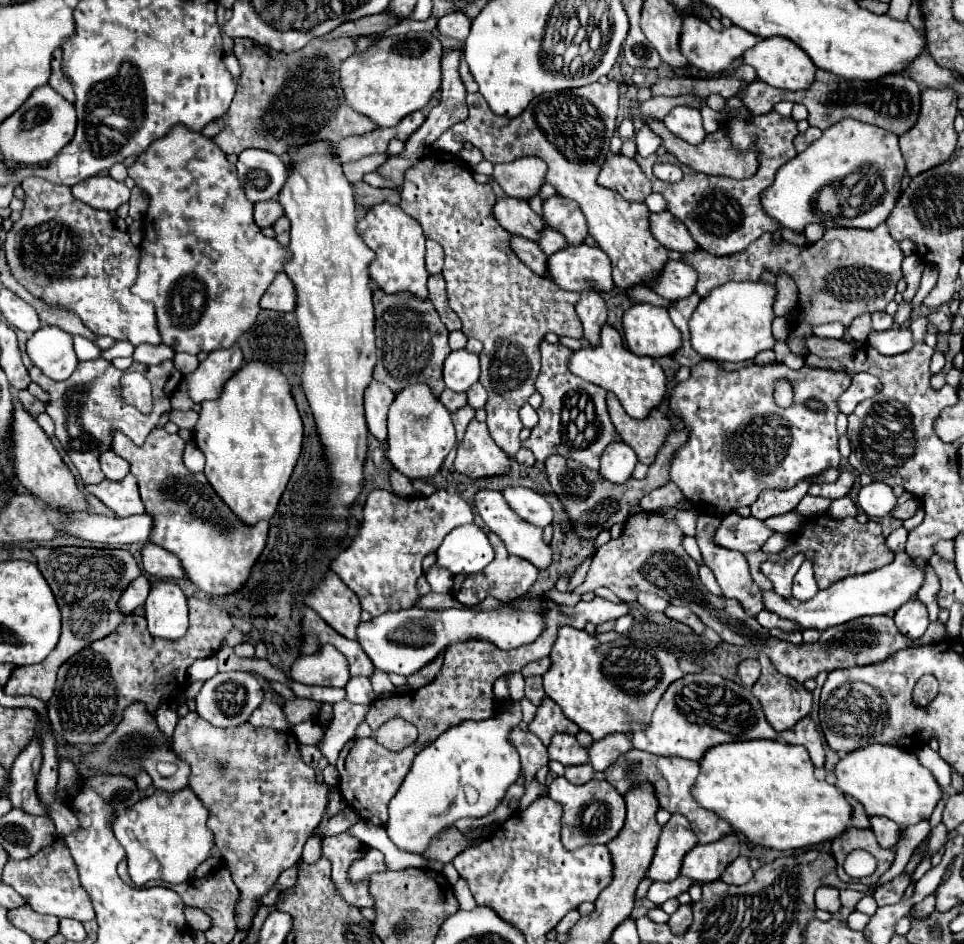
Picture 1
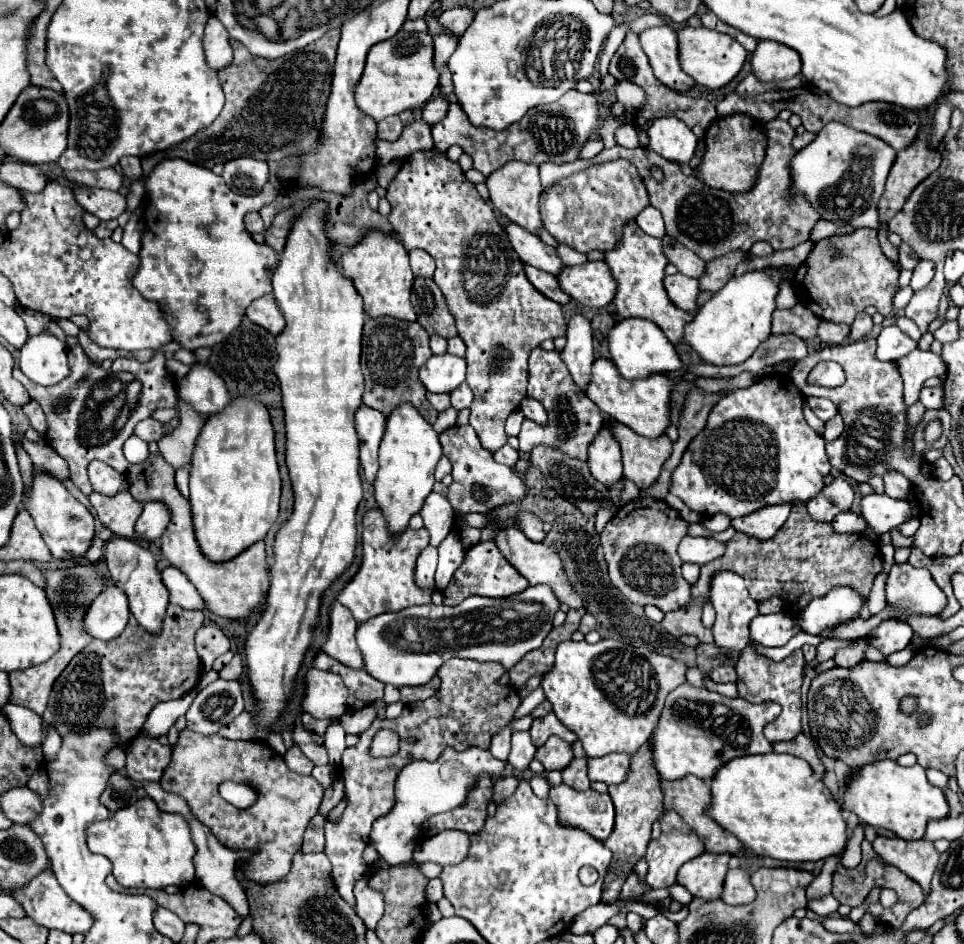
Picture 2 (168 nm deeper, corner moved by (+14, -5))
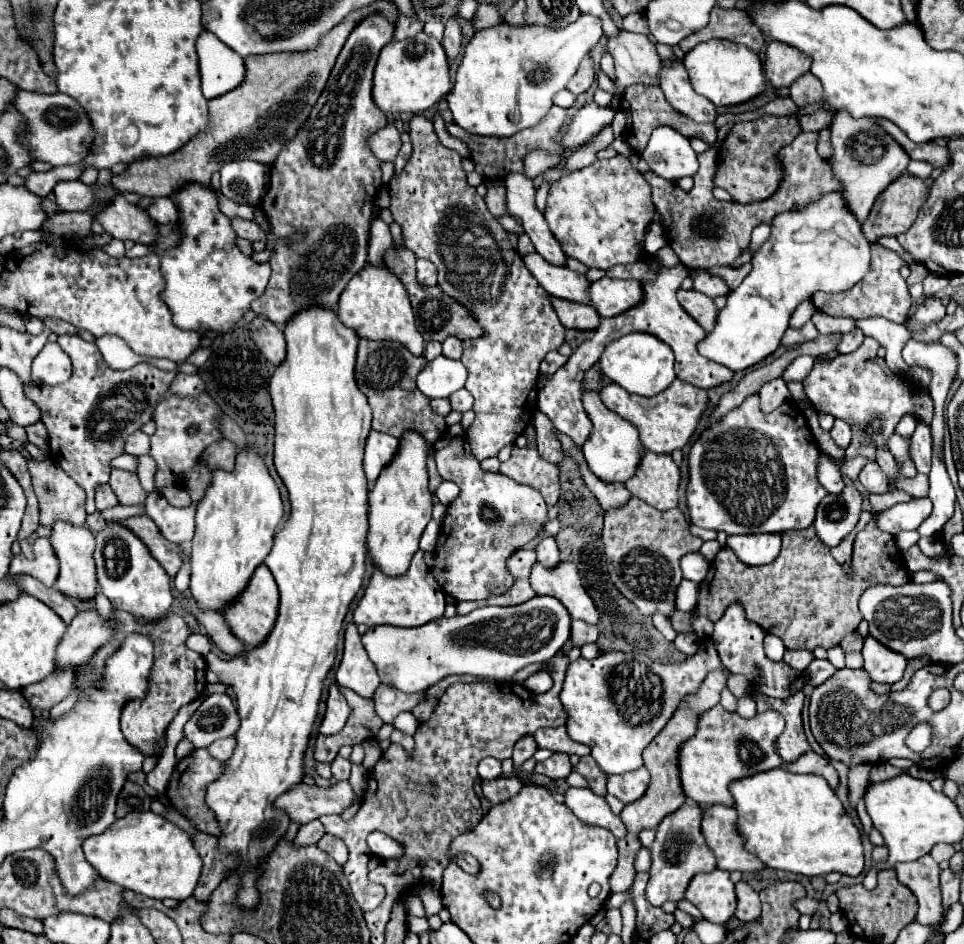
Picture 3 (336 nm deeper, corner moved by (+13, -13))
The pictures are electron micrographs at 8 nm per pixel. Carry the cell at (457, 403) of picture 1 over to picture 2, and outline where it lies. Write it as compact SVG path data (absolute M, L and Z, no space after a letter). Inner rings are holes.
M427 392L427 400L431 402L431 406L437 412L443 412L443 410L447 410L451 406L449 404L449 394L431 394L431 392Z

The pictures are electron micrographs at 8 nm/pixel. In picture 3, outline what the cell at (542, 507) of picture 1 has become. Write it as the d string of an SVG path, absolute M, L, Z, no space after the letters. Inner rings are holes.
M552 536L540 540L540 544L536 546L536 554L538 554L538 562L546 568L552 568L560 562L560 556L558 556L558 546L556 546L556 540Z

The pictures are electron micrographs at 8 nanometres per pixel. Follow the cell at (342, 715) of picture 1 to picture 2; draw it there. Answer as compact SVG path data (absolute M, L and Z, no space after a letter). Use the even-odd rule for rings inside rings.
M375 706L363 708L363 710L359 710L359 712L351 712L351 714L347 712L347 714L341 718L341 726L345 728L347 734L363 734L363 732L371 726L371 722L375 720L375 716L377 716Z

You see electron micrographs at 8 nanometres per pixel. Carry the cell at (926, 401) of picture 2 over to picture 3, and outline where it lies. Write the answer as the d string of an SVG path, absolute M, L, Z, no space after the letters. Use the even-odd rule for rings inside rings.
M918 424L916 432L912 434L912 450L910 456L914 458L914 464L918 472L928 474L930 472L930 458L932 458L932 442L930 442L930 426Z

